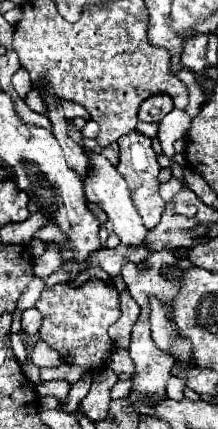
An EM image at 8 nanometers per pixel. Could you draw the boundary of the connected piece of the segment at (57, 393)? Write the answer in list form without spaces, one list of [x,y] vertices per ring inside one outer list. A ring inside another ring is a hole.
[[[57,379],[57,381],[47,381],[47,383],[39,385],[39,387],[37,387],[37,393],[39,393],[39,397],[43,397],[43,395],[53,395],[53,397],[57,397],[59,401],[65,401],[65,399],[67,399],[67,393],[69,393],[69,387],[71,387],[69,381]]]

